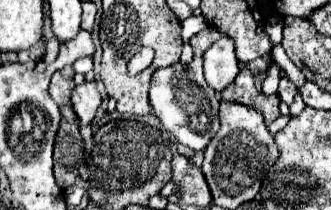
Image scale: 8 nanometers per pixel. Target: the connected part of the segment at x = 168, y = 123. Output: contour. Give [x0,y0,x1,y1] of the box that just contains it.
[150,27,226,151]

